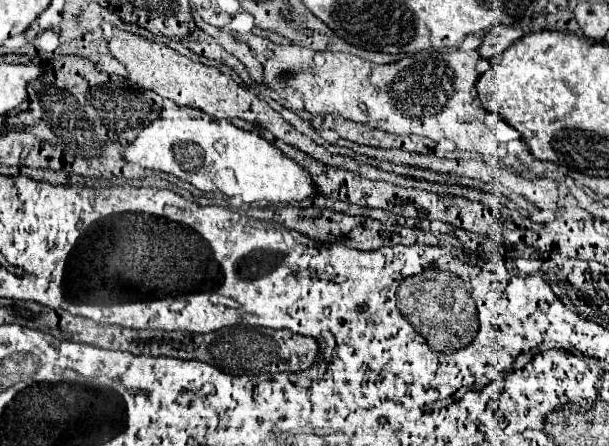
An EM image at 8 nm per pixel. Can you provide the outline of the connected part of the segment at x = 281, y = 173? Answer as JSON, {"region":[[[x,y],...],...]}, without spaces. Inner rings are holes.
{"region":[[[187,118],[187,120],[155,120],[139,130],[137,140],[125,150],[131,164],[173,174],[199,190],[219,190],[227,198],[251,202],[301,202],[317,196],[311,174],[285,156],[275,144],[257,132],[247,132],[227,120]]]}

